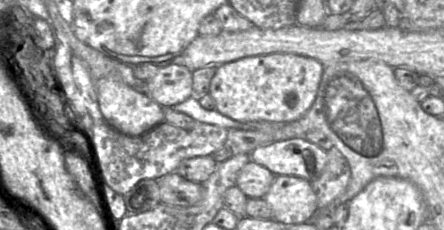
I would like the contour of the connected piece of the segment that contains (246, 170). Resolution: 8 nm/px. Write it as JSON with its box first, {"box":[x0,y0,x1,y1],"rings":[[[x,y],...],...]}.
{"box":[236,160,275,198],"rings":[[[250,160],[240,170],[236,185],[248,198],[264,198],[275,177],[269,169]]]}

